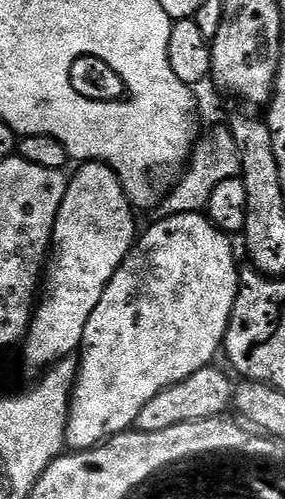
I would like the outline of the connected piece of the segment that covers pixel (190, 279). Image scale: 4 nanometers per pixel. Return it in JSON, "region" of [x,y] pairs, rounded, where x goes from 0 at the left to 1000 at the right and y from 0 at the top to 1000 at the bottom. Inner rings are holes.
{"region":[[[698,423],[642,427],[639,431],[586,431],[554,437],[554,447],[540,455],[505,457],[502,469],[484,477],[470,497],[453,505],[449,515],[418,531],[404,555],[361,579],[361,595],[347,595],[347,611],[333,611],[333,627],[319,627],[319,643],[305,643],[305,659],[291,659],[291,683],[277,697],[277,741],[270,766],[256,772],[256,796],[242,804],[242,842],[228,862],[228,894],[246,906],[302,904],[323,896],[340,896],[368,886],[393,872],[428,872],[477,850],[488,836],[488,820],[544,796],[572,780],[670,756],[698,739],[737,733],[747,719],[779,701],[796,651],[811,643],[811,619],[825,611],[825,595],[839,573],[839,525],[818,513],[821,483],[800,469],[779,465],[754,453],[733,433]]]}

